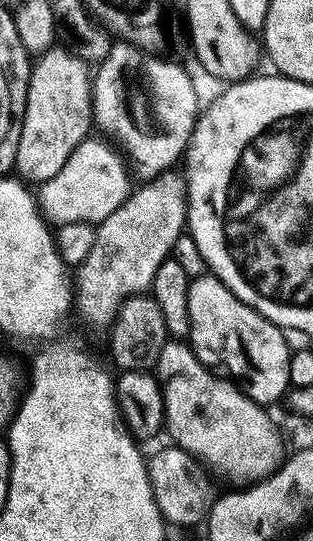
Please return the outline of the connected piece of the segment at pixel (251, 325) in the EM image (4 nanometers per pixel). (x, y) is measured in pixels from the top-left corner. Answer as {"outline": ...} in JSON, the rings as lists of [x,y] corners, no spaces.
{"outline":[[[204,273],[192,278],[189,289],[189,321],[190,346],[206,367],[214,369],[220,376],[237,381],[239,390],[260,405],[275,403],[278,399],[280,402],[286,396],[291,381],[289,361],[292,353],[292,348],[287,347],[288,336],[275,324],[270,323],[265,316],[258,315],[249,305],[241,302],[216,275]]]}

